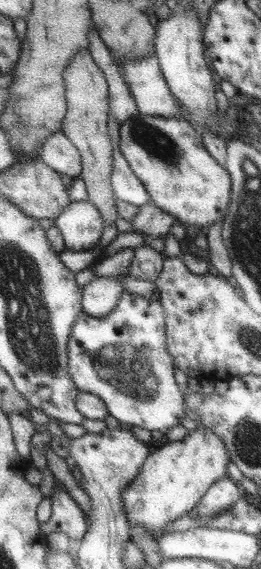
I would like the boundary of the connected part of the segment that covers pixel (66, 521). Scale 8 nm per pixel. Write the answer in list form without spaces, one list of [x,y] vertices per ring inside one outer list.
[[[53,492],[50,495],[51,514],[47,521],[38,524],[39,530],[46,538],[52,532],[62,532],[69,542],[78,542],[84,535],[88,524],[83,516],[83,512],[66,492]]]

